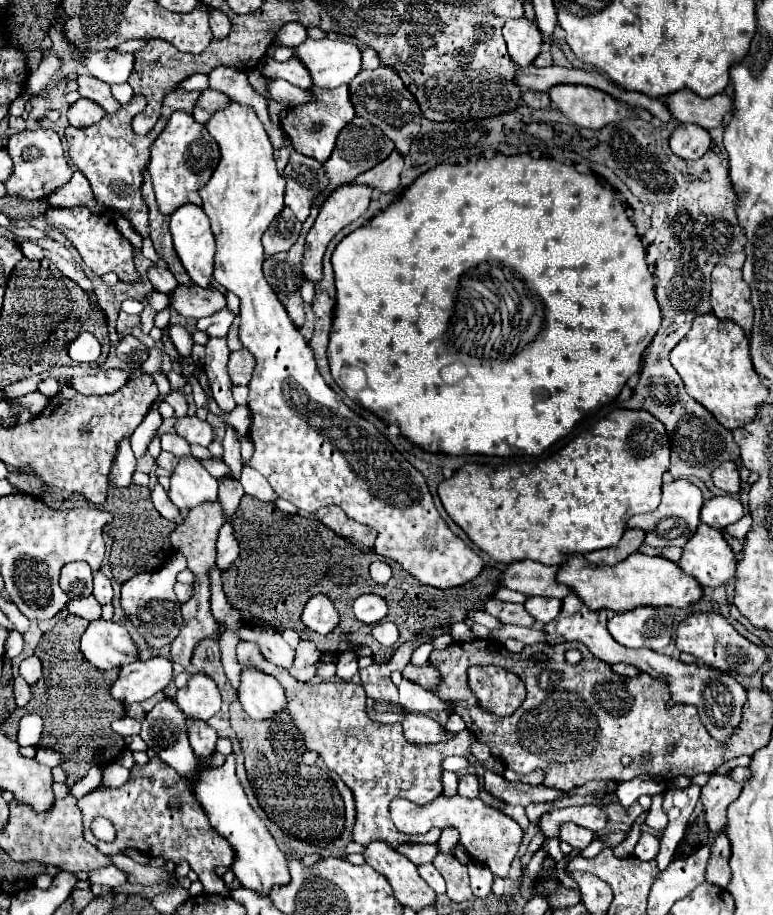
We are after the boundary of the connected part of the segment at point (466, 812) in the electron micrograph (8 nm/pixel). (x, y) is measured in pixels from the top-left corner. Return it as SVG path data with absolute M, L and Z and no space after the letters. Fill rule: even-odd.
M439 795L429 805L421 805L421 807L397 797L391 801L391 817L393 817L395 827L401 833L411 833L411 835L427 833L433 827L439 827L439 829L455 827L461 835L459 843L465 847L469 857L477 863L487 865L491 869L491 873L497 877L507 877L509 865L515 859L515 855L519 851L519 843L523 839L523 829L517 825L517 821L513 821L509 815L505 815L499 809L487 807L479 797L469 799L469 797L461 797L461 795L453 795L453 797Z

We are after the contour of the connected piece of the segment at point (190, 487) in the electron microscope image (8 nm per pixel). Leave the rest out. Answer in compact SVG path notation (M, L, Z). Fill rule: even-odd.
M179 457L167 493L179 509L193 509L203 501L217 499L217 479L195 457Z

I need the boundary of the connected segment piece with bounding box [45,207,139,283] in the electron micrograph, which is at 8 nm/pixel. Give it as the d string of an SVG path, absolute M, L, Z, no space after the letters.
M73 207L73 209L49 209L45 217L49 225L57 227L61 233L67 235L67 239L73 241L73 245L81 253L87 267L93 269L93 273L103 275L107 271L113 271L121 281L127 283L139 277L139 273L133 267L133 247L129 245L129 241L125 241L125 237L121 237L121 233L117 233L117 227L105 215L91 215L89 209L85 207Z

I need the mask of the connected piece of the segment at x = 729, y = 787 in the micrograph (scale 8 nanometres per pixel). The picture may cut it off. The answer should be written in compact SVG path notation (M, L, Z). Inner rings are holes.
M713 773L709 775L707 785L701 789L701 803L705 807L707 825L711 831L723 831L725 829L725 811L727 807L739 797L741 783L733 781L731 775L725 773Z

